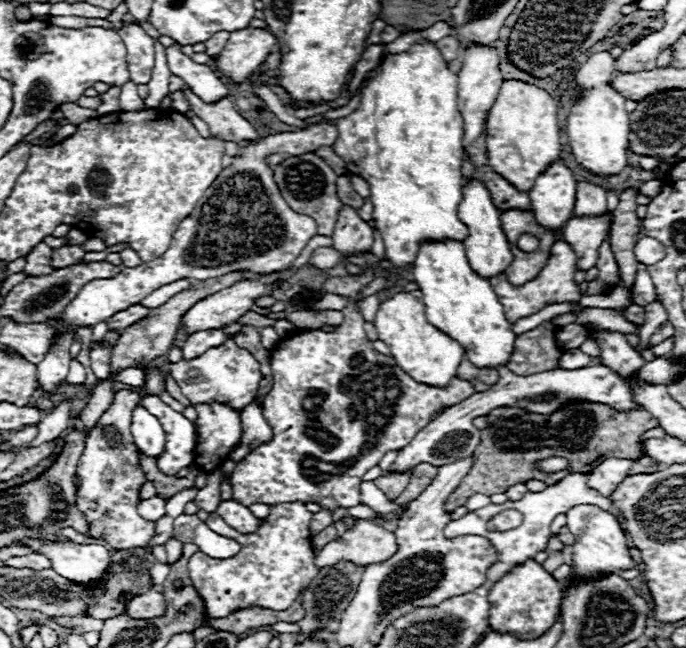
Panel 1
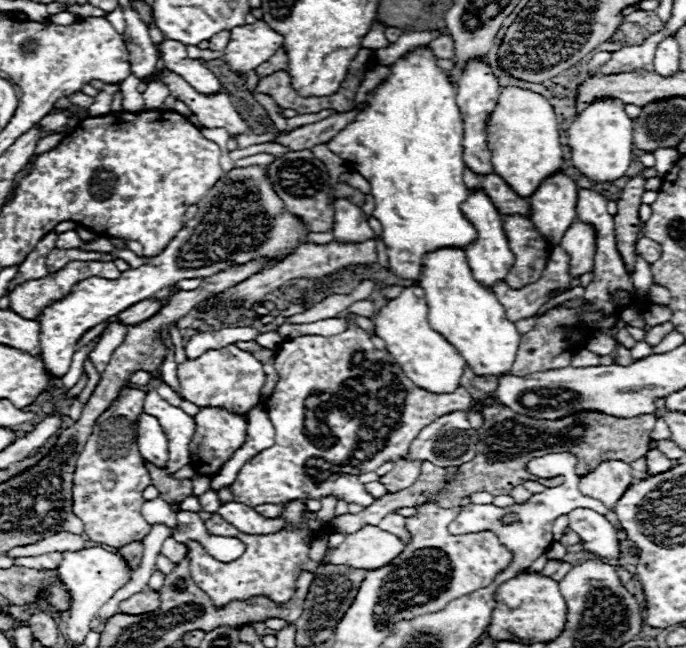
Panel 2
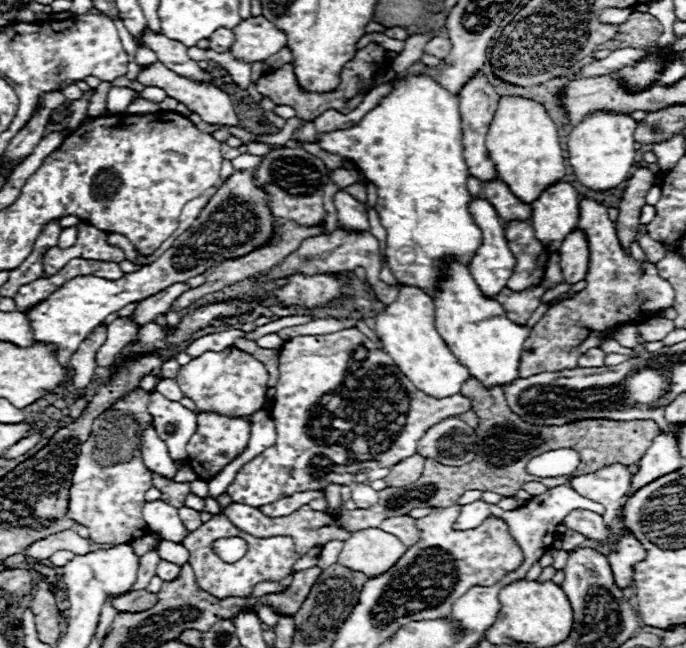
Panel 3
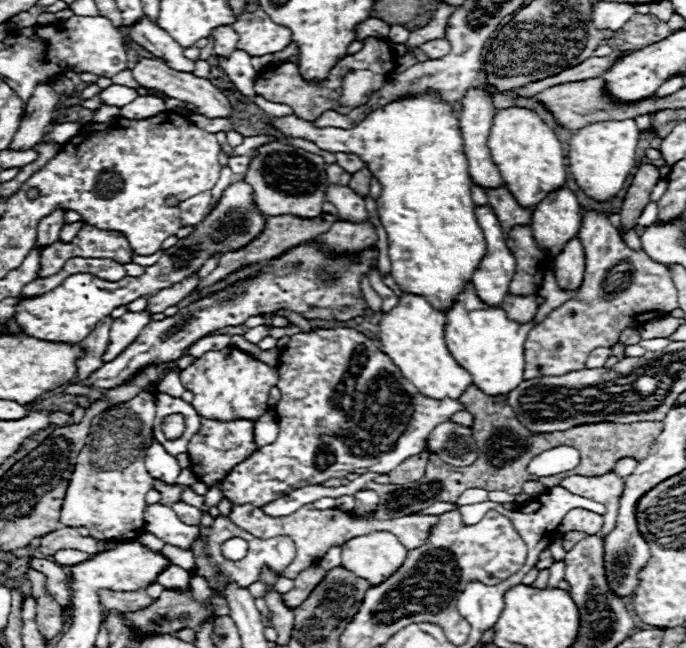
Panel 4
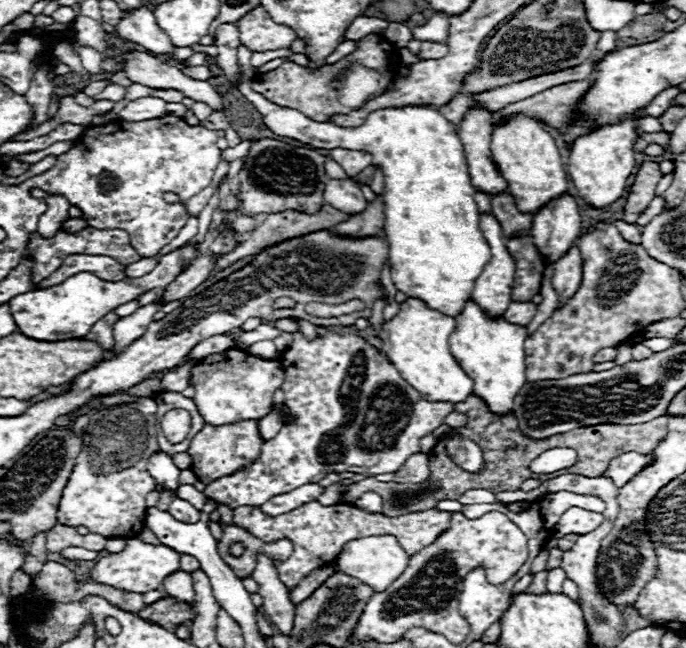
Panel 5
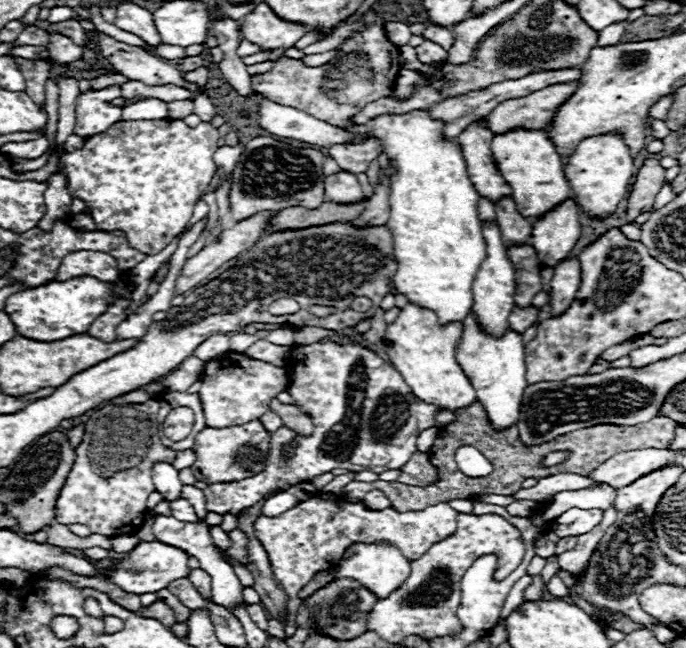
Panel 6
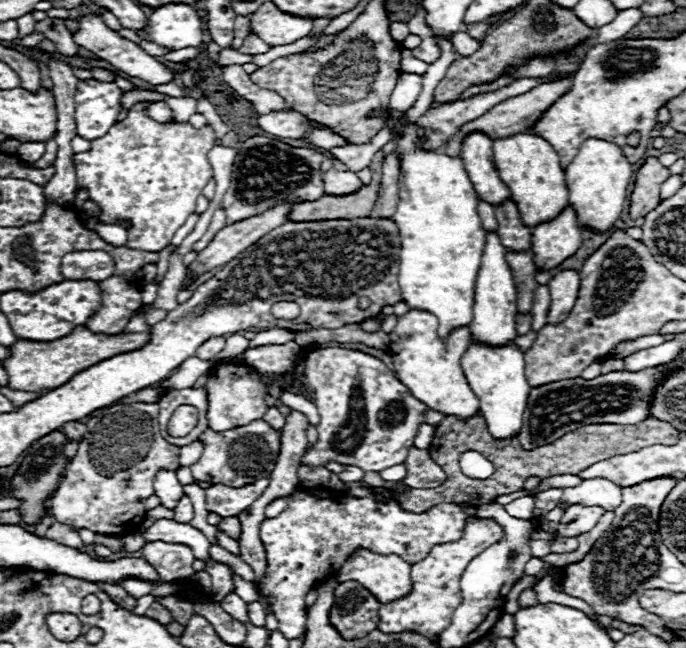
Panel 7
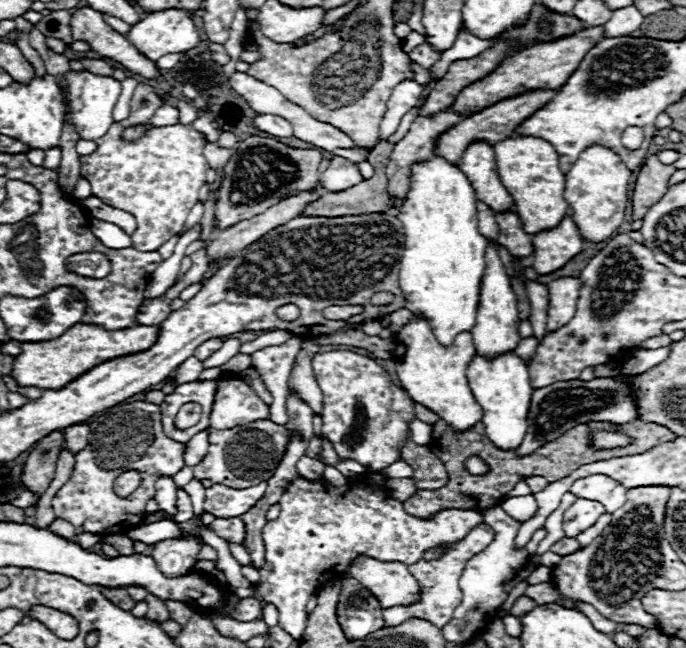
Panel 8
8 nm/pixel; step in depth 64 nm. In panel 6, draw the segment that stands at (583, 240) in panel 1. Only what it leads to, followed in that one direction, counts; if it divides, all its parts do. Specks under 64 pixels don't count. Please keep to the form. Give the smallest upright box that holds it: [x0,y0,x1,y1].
[550,260,580,316]

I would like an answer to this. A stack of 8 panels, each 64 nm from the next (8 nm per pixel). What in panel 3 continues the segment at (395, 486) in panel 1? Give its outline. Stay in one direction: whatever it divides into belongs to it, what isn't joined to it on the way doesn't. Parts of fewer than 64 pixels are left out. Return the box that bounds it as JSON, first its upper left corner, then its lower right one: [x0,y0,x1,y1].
[386,454,426,486]

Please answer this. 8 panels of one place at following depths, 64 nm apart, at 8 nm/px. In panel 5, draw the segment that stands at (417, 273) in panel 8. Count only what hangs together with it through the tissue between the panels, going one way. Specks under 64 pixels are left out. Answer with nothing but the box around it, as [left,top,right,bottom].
[238,44,490,318]

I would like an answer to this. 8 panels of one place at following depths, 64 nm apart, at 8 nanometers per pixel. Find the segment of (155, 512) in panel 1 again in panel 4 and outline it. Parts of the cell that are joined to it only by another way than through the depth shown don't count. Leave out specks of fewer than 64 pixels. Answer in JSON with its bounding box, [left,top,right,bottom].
[144,504,200,550]

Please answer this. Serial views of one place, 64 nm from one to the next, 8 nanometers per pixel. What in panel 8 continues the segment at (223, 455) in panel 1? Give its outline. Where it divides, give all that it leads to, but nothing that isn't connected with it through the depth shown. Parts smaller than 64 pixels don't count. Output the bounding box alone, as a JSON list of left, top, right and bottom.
[194,420,292,488]

